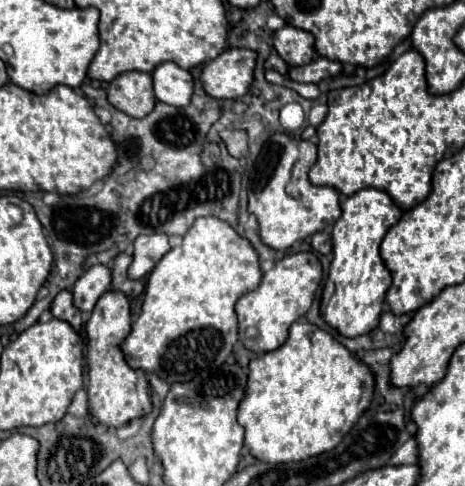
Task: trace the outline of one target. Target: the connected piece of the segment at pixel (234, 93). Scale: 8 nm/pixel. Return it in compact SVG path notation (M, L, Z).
M227 48L209 60L201 70L205 92L217 100L233 100L243 96L253 80L255 52L249 48Z

